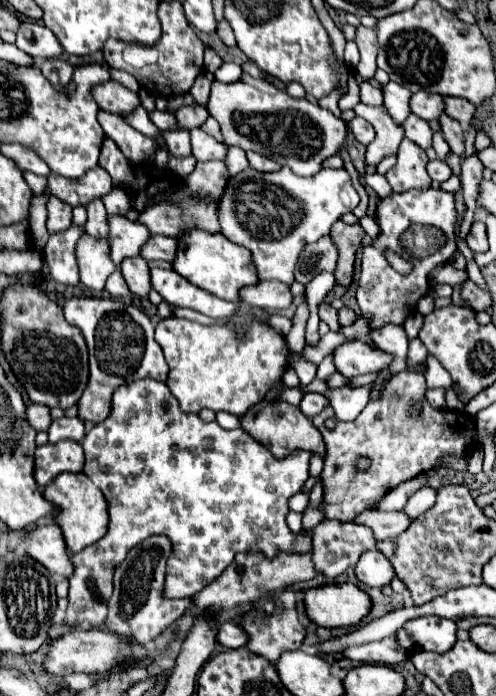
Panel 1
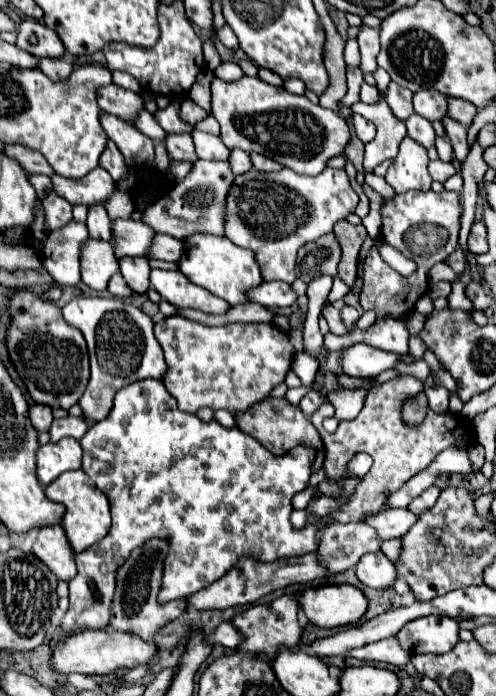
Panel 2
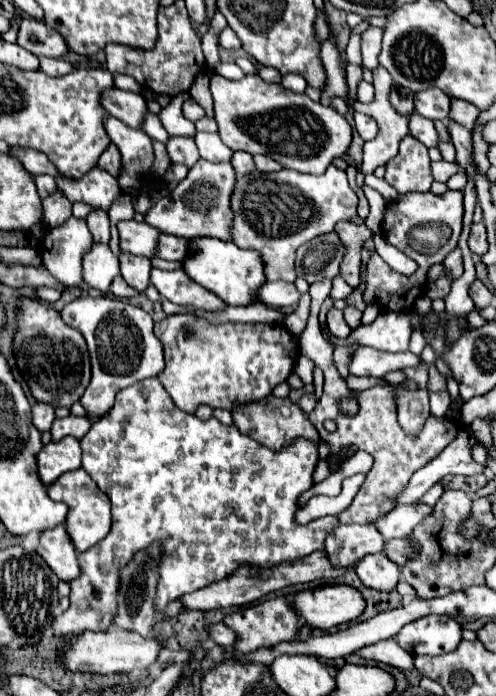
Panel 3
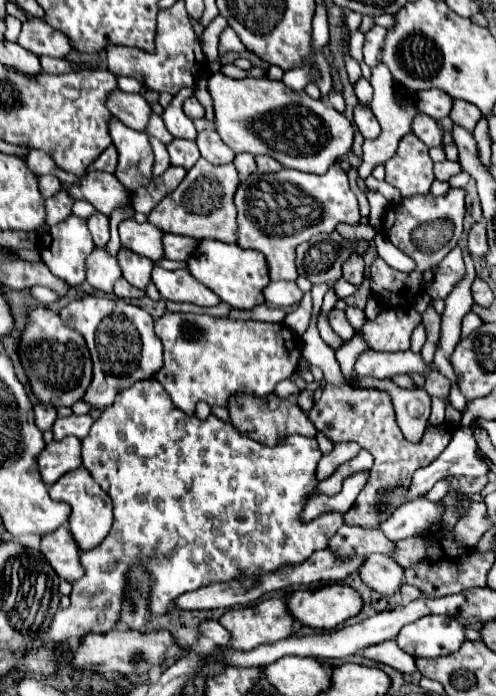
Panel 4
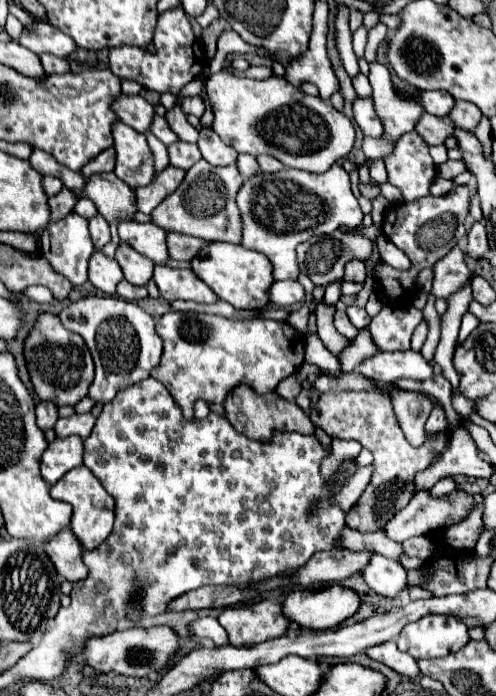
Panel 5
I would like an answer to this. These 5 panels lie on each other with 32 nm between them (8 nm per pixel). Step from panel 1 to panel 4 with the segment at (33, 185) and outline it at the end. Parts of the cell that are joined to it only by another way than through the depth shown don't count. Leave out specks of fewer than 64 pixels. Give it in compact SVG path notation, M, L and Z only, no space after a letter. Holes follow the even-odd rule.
M38 176L38 188L40 188L40 194L48 198L60 190L60 182L54 176Z

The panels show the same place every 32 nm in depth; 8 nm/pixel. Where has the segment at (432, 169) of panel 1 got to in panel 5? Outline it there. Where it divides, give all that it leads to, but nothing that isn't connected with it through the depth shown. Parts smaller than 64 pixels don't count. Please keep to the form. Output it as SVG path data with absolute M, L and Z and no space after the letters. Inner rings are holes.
M448 160L448 162L436 166L436 174L438 174L440 178L446 178L446 180L452 180L454 176L458 176L458 174L464 172L464 170L466 170L466 168L464 168L464 162L462 162L462 160Z

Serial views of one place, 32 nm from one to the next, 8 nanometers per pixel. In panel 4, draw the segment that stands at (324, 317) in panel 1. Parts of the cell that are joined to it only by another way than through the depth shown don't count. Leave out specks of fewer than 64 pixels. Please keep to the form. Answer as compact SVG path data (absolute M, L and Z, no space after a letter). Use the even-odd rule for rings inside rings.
M332 308L330 312L328 312L328 320L330 320L330 328L342 338L342 340L352 340L352 336L354 336L354 328L348 324L348 320L346 320L346 316L344 316L344 312L342 310L338 310L338 308Z

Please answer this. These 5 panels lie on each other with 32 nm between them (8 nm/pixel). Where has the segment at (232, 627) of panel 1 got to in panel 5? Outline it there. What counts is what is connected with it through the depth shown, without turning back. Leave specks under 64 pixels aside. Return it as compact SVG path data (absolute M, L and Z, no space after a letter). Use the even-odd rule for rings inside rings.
M198 618L190 624L192 632L196 638L210 638L214 640L216 646L224 646L228 644L228 632L224 632L224 628L220 626L220 622L216 618Z

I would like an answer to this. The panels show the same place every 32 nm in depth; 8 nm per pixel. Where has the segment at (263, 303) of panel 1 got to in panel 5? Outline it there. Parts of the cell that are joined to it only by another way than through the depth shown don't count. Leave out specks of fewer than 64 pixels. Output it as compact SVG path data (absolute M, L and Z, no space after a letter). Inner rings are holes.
M296 280L274 282L268 288L268 296L270 296L270 302L276 306L292 306L304 300L304 288Z

